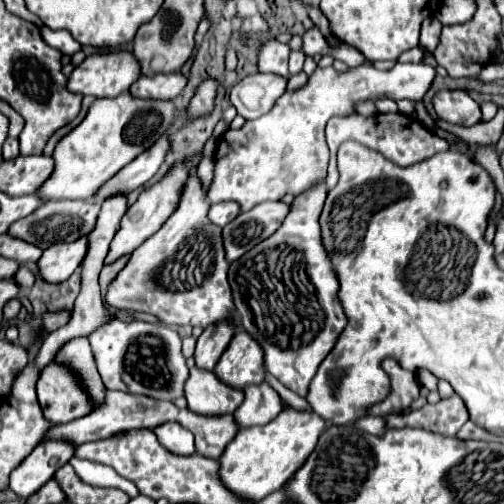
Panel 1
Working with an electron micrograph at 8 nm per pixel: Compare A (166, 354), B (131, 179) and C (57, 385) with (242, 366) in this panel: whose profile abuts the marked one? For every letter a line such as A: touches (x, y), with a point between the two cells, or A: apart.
A: apart
B: apart
C: apart

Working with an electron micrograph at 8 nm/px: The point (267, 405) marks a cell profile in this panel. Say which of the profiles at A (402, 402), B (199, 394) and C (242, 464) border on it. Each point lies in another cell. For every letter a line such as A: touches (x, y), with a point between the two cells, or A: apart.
A: apart
B: touches (241, 403)
C: touches (265, 423)

